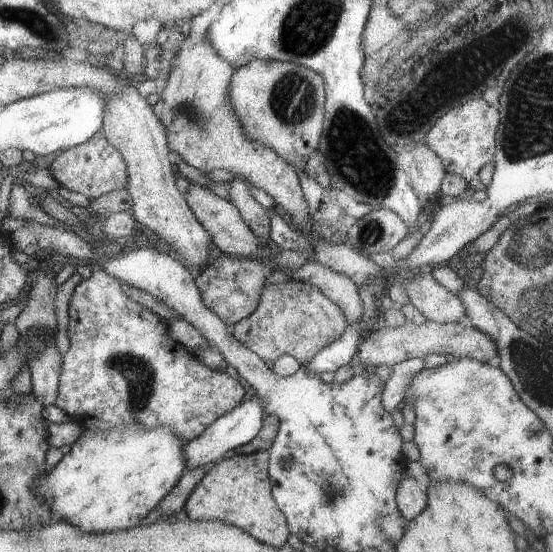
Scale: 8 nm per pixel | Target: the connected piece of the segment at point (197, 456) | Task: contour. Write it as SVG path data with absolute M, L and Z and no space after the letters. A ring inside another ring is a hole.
M249 393L236 407L232 407L224 415L216 417L216 420L212 421L212 424L208 425L208 428L204 429L201 435L186 442L184 450L184 459L186 459L184 465L186 465L186 469L218 461L227 455L230 450L250 442L260 431L264 421L262 417L265 415L261 398L258 395Z

